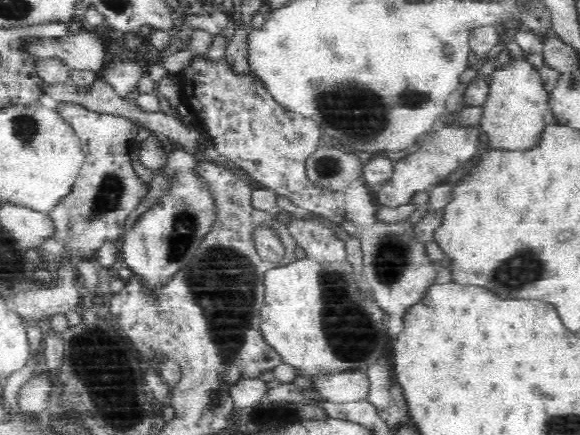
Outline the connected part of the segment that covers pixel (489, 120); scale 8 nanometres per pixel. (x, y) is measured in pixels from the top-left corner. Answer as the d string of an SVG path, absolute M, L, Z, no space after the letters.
M511 57L509 62L494 70L489 76L489 90L482 108L480 128L487 134L493 149L523 151L537 145L543 127L551 113L540 72L526 59Z

